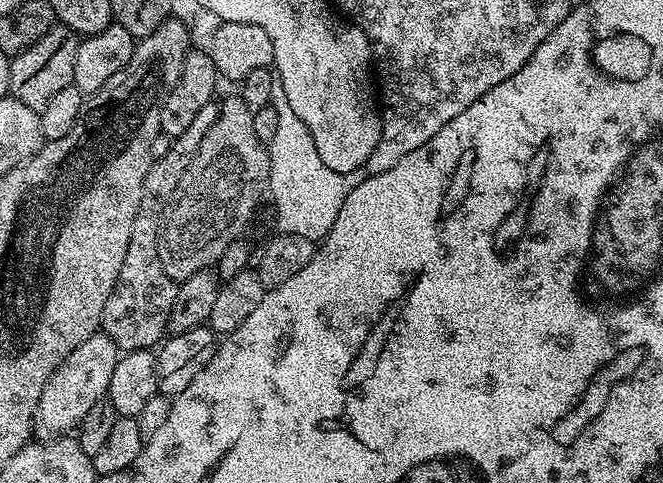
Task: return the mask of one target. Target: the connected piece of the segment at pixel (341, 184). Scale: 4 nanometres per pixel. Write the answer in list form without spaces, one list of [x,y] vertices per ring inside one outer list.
[[[279,78],[274,82],[270,107],[278,110],[278,131],[266,146],[270,158],[267,191],[270,196],[272,192],[272,204],[276,207],[275,231],[298,234],[298,238],[310,238],[313,242],[319,242],[324,239],[330,226],[334,226],[334,218],[338,218],[338,210],[342,210],[346,194],[350,194],[350,190],[354,190],[354,186],[364,180],[365,173],[335,172],[322,162],[322,158],[318,158],[314,138],[306,122],[302,122],[302,118],[290,110],[286,90]]]

